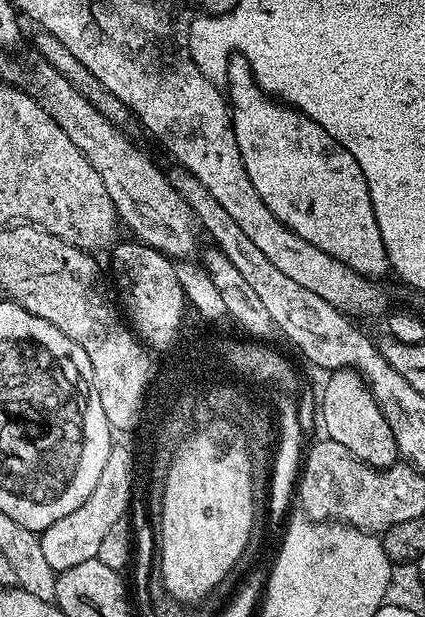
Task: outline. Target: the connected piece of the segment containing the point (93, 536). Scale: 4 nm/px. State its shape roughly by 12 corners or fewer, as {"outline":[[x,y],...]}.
{"outline":[[115,443],[94,492],[40,534],[59,572],[129,513],[135,455]]}

